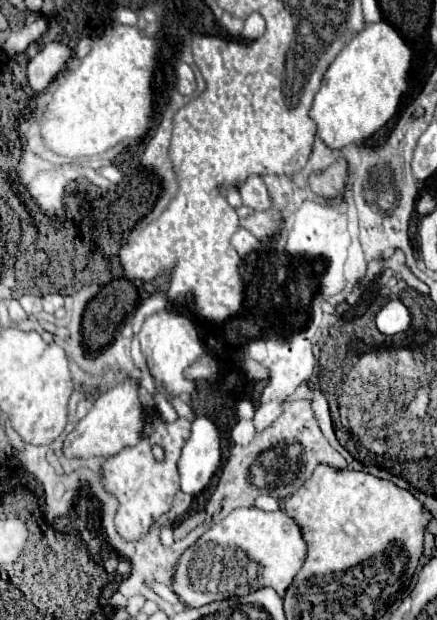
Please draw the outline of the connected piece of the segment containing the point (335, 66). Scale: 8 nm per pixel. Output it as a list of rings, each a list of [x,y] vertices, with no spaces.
[[[384,21],[366,25],[348,47],[336,55],[324,73],[320,91],[310,107],[310,117],[316,123],[316,137],[332,151],[340,151],[356,139],[372,137],[398,109],[400,97],[406,89],[410,59],[410,47],[392,25]]]

